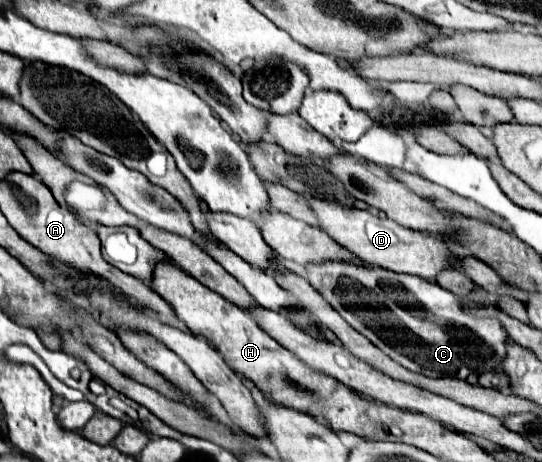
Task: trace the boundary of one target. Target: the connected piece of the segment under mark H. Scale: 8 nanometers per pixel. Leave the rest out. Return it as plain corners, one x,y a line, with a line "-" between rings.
165,264
165,268
157,268
157,284
153,284
153,290
159,292
177,312
177,318
197,336
205,336
219,352
223,354
225,362
245,378
253,380
263,392
273,392
275,400
287,404
293,398
293,390
287,386
287,380
293,382
315,382
315,376
307,366
303,366
291,352
287,352
281,344
277,344
271,336
267,336
257,322
243,312
243,308
237,308
233,302
225,300
217,292
203,286
199,280
183,272
181,268
173,268

